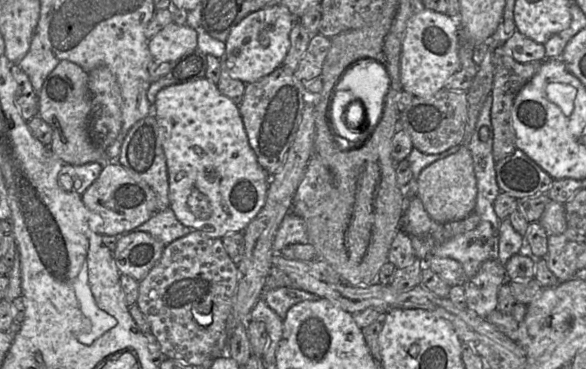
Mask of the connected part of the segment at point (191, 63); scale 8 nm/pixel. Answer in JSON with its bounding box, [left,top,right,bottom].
[147,49,206,112]

